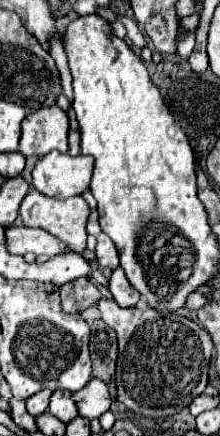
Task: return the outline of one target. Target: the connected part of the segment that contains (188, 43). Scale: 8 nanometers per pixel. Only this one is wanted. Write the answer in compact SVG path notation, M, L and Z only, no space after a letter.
M179 23L177 35L180 42L177 45L177 52L183 59L188 59L195 46L195 33L192 31L184 32Z

